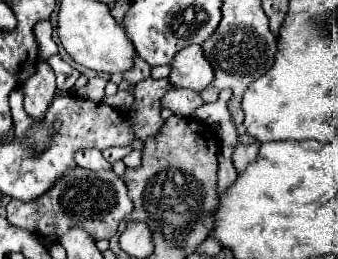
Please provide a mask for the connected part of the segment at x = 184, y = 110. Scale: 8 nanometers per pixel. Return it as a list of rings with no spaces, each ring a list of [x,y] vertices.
[[[175,87],[173,91],[167,93],[167,97],[163,97],[163,105],[167,109],[171,109],[175,115],[179,117],[191,117],[193,111],[197,107],[201,107],[205,101],[191,89],[179,89]]]

